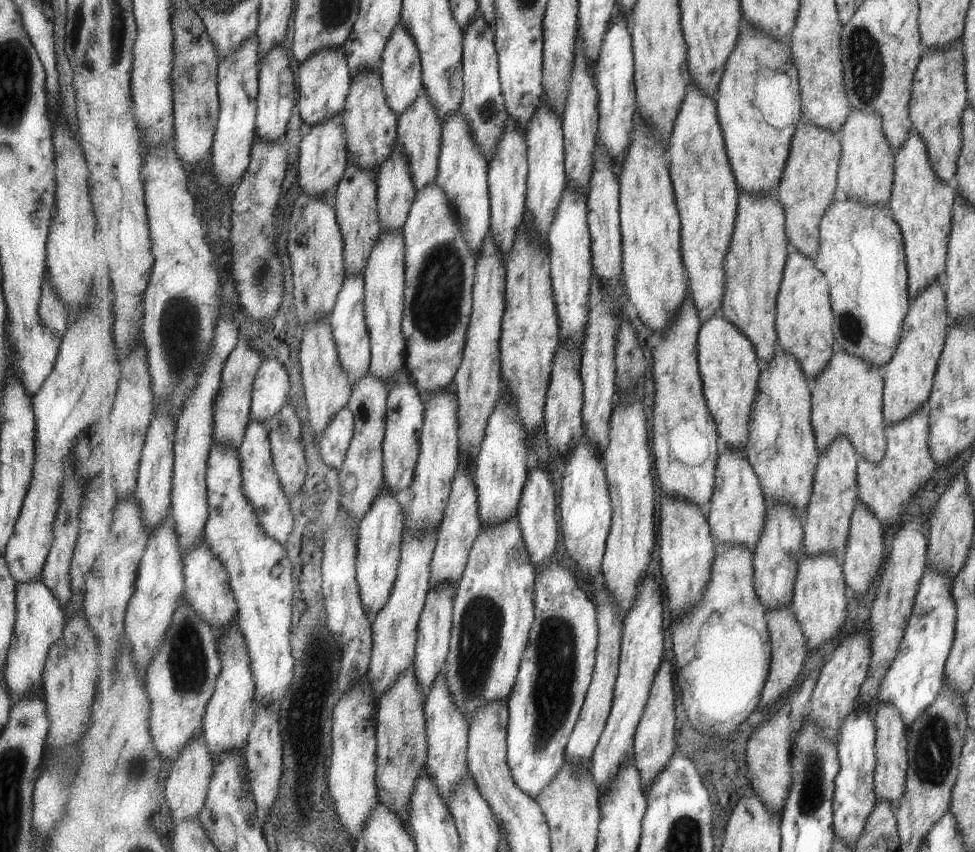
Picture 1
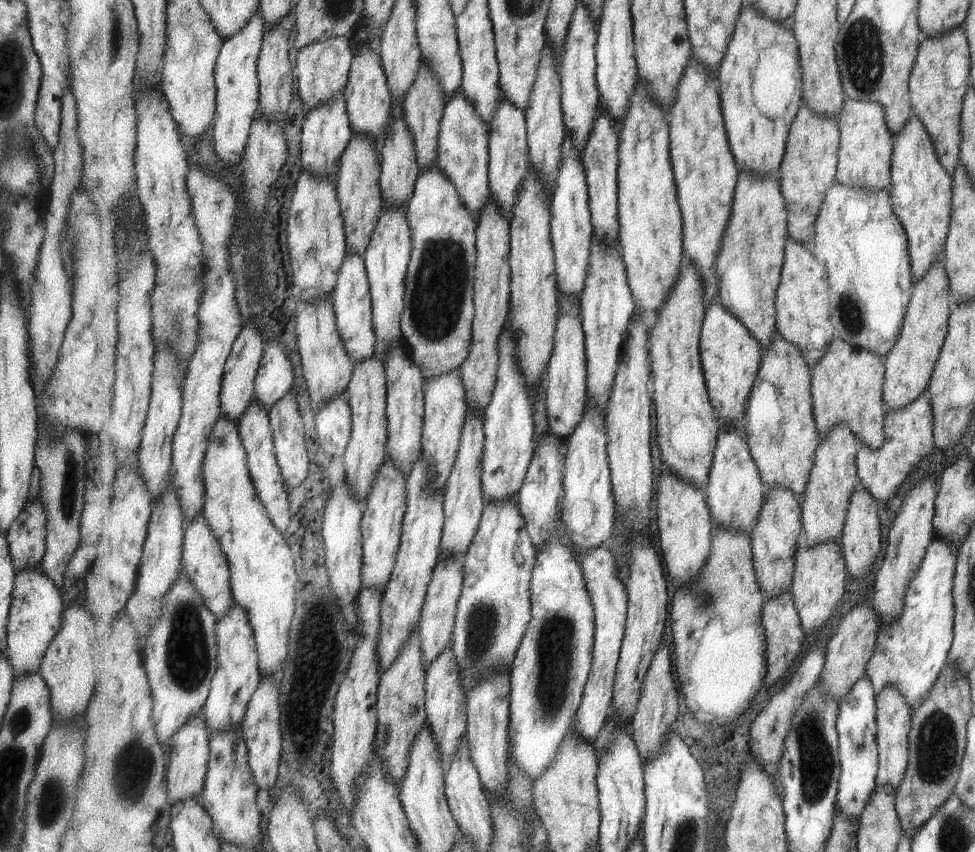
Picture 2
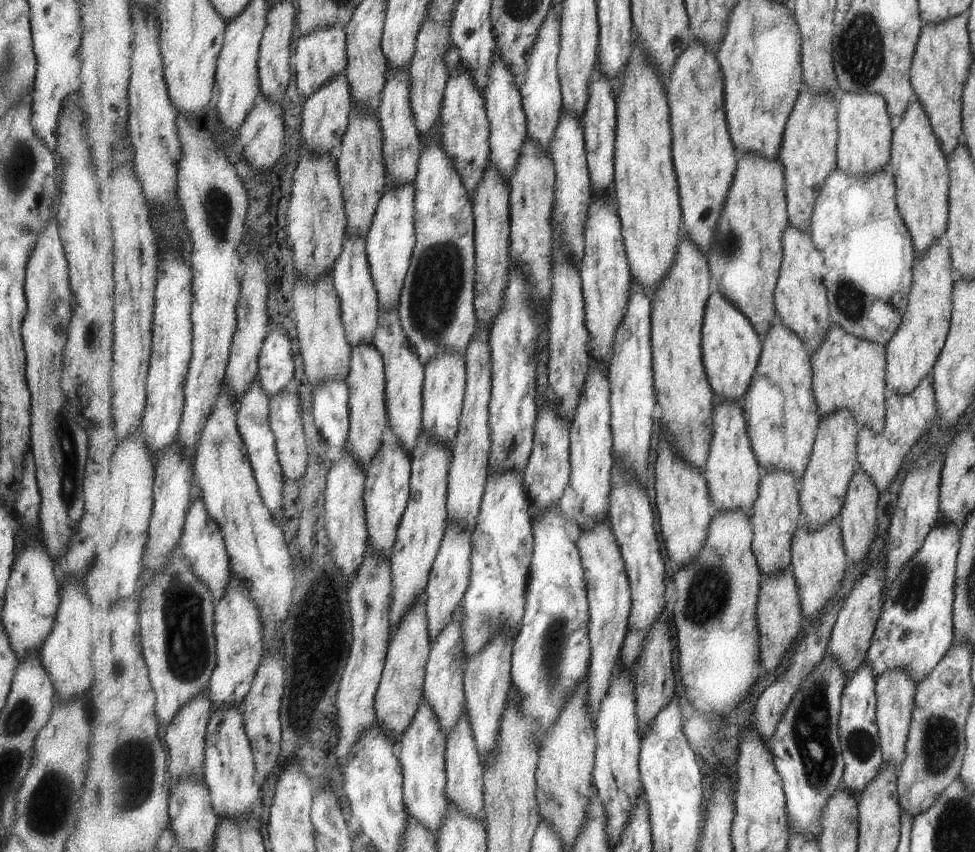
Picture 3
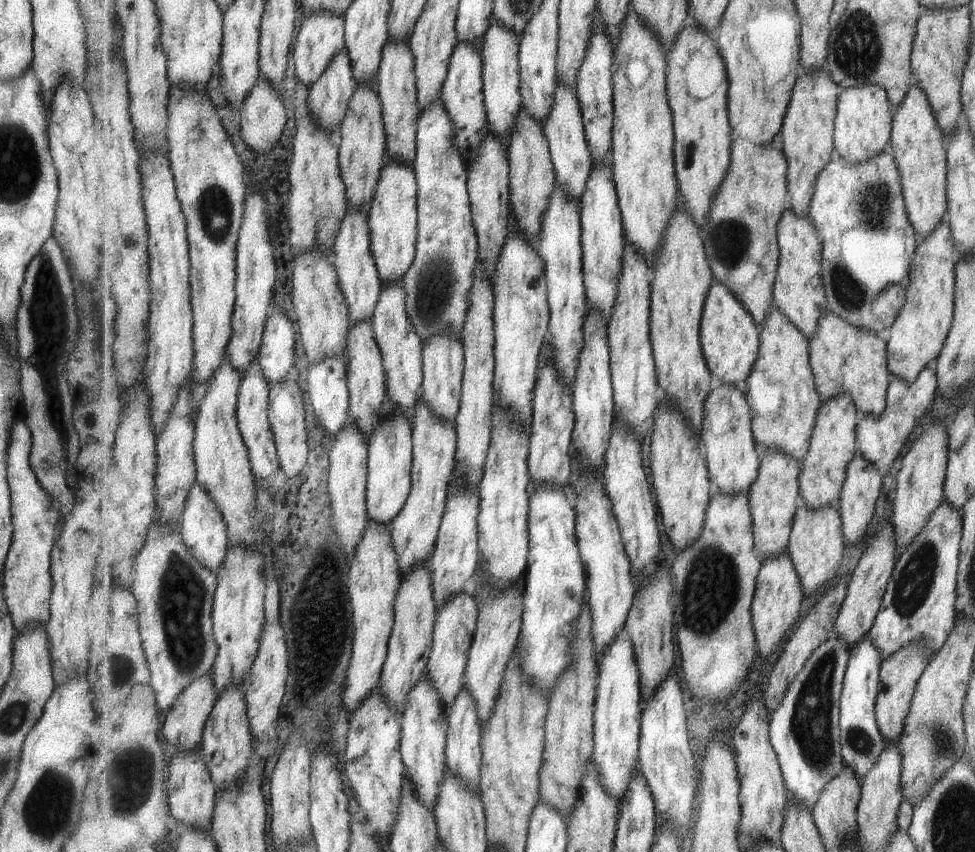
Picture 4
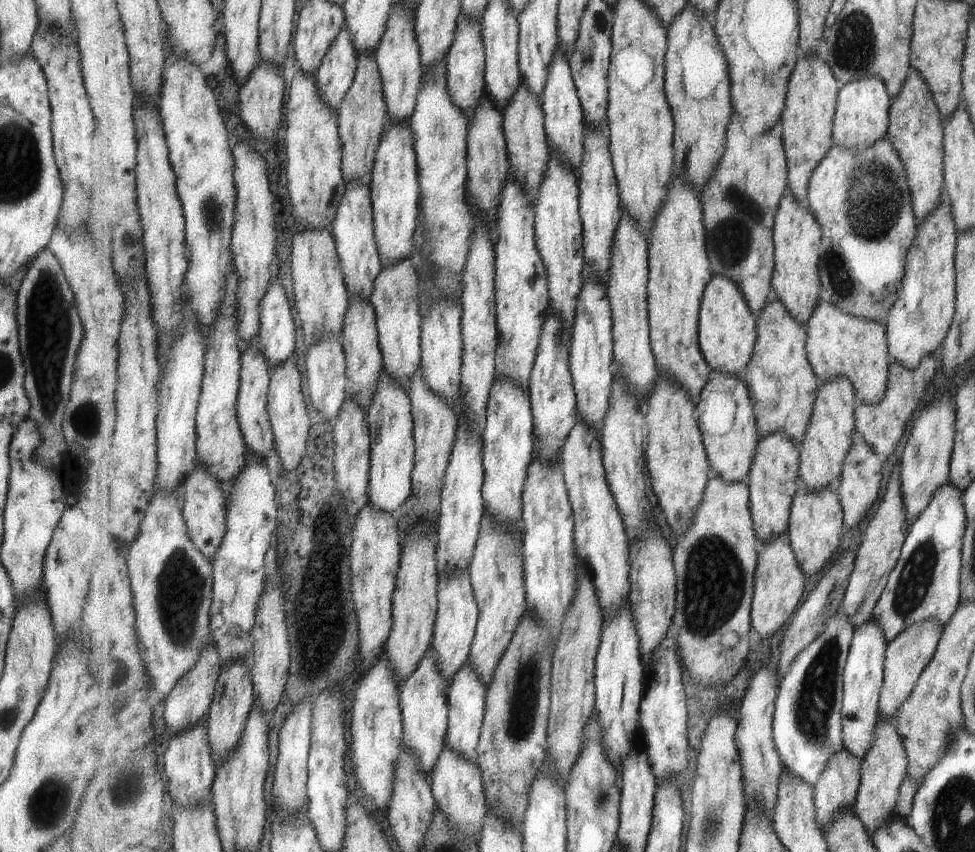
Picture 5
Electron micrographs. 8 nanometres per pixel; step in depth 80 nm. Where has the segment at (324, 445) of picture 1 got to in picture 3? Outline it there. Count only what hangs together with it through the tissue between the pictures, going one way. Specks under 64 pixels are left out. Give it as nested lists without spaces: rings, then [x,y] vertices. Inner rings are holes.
[[[343,379],[313,385],[314,424],[331,447],[347,448],[350,439],[350,388]]]

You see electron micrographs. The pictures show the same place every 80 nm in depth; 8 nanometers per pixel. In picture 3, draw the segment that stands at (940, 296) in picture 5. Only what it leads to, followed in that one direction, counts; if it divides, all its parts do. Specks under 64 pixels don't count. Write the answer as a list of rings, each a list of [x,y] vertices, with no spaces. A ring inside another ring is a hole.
[[[943,238],[933,243],[927,252],[915,260],[912,266],[912,279],[906,300],[906,309],[902,316],[902,322],[898,330],[891,337],[891,342],[886,348],[886,388],[888,393],[908,395],[914,388],[927,379],[934,363],[937,362],[937,354],[941,354],[945,344],[945,334],[949,334],[947,326],[949,322],[949,310],[951,308],[951,272],[949,272],[949,247]]]

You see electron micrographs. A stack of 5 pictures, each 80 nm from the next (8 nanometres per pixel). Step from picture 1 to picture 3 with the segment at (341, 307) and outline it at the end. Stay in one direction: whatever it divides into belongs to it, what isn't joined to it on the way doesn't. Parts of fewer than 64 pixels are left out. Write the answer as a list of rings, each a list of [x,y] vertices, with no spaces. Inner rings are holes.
[[[348,234],[342,255],[332,272],[334,285],[342,304],[342,321],[346,328],[347,340],[354,349],[361,345],[374,344],[375,331],[379,324],[378,290],[374,285],[370,260],[366,251],[366,238]]]

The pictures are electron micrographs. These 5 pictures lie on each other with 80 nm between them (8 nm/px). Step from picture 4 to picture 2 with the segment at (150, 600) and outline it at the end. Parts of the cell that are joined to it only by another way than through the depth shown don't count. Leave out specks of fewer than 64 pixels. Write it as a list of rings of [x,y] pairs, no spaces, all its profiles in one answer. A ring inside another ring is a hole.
[[[183,573],[164,598],[162,617],[149,631],[144,663],[155,699],[153,711],[158,739],[170,748],[174,736],[206,706],[218,661],[218,620]]]

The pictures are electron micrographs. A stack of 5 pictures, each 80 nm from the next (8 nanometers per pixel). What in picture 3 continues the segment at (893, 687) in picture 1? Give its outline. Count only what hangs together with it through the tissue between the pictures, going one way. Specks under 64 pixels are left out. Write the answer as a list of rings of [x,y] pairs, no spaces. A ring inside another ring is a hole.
[[[943,518],[935,521],[922,547],[899,571],[887,591],[882,615],[866,658],[866,664],[874,670],[877,680],[890,670],[902,669],[918,684],[950,650],[954,640],[953,592],[958,534],[959,529],[950,521]]]

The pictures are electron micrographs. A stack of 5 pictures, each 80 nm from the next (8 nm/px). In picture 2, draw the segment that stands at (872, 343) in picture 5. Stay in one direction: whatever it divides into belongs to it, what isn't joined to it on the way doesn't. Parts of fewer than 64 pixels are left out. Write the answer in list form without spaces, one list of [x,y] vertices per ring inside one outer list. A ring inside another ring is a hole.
[[[836,338],[821,362],[812,368],[812,372],[814,417],[821,440],[829,435],[838,423],[846,423],[863,445],[880,449],[886,443],[885,359],[877,353],[856,349],[848,342]]]

